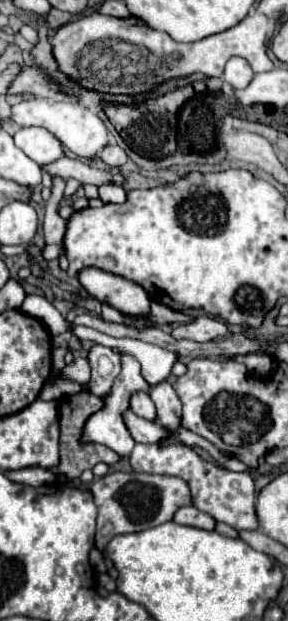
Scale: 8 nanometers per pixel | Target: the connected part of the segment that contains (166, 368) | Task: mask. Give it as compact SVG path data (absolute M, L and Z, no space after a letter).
M76 326L74 334L80 340L92 340L96 344L116 348L122 354L132 354L140 362L142 376L150 386L164 382L170 376L172 364L178 360L178 354L168 352L160 346L136 340L136 338L112 338L108 334L102 334L102 332L98 332L94 328L86 328L86 326Z

